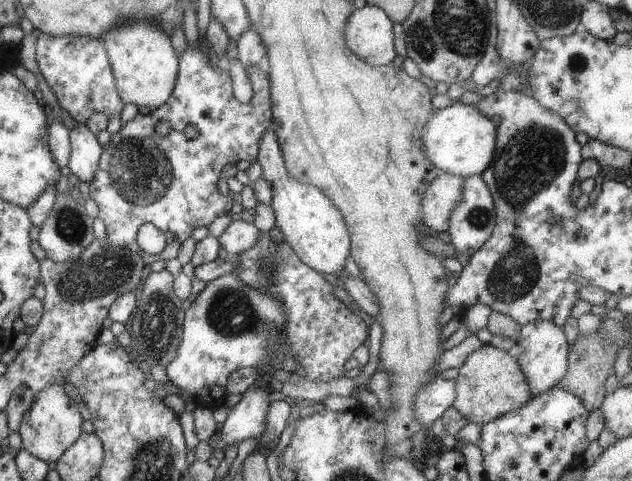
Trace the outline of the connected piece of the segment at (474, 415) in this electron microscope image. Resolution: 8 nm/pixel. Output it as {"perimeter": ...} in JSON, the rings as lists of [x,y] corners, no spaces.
{"perimeter":[[[490,342],[478,348],[458,368],[456,399],[452,404],[469,422],[484,425],[498,416],[524,407],[532,398],[530,384],[519,360],[509,351],[494,347]]]}

